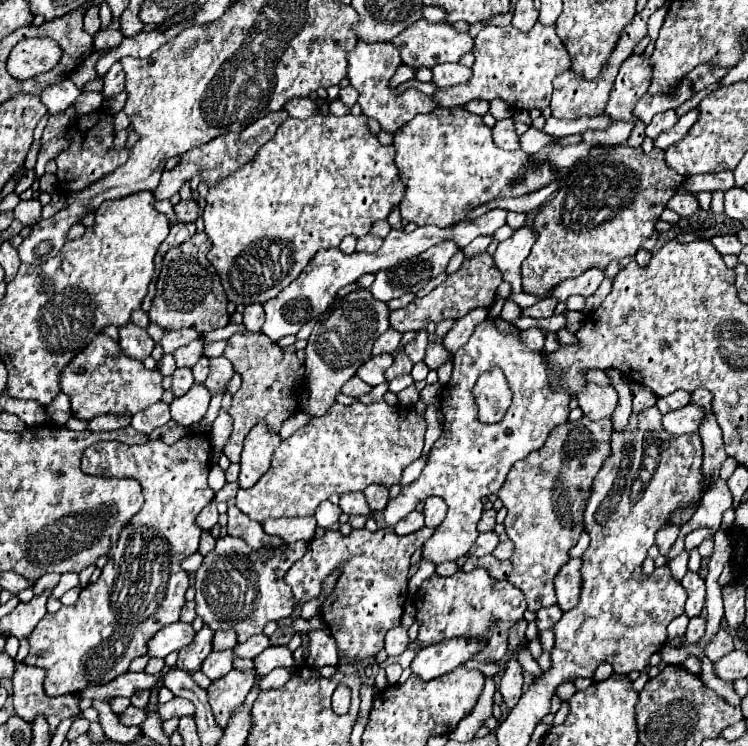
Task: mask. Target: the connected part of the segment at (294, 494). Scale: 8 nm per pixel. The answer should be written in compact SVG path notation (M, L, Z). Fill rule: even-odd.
M376 401L370 405L352 403L342 405L334 403L326 415L310 419L300 427L292 437L280 443L272 455L270 469L258 479L250 489L240 489L236 495L236 507L254 521L264 521L268 517L306 517L314 515L316 507L326 501L332 493L350 493L364 491L368 485L392 487L400 483L402 471L422 455L424 447L426 419L420 417L414 409L392 407L386 401Z

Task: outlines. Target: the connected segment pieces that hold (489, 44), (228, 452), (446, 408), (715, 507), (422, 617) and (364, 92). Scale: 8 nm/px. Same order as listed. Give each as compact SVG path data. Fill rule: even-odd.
M540 21L534 23L532 31L516 31L516 27L494 27L486 25L474 39L474 65L472 65L472 79L468 83L454 85L450 89L440 89L434 97L438 99L440 107L456 107L464 105L472 99L502 99L514 111L522 109L544 109L550 105L552 95L552 81L556 75L570 69L570 55L556 35L554 25L542 25Z
M250 331L234 333L228 339L224 357L234 365L234 371L240 373L242 387L232 395L232 407L228 409L228 415L234 419L234 429L222 453L230 459L230 463L240 463L244 439L256 423L266 423L268 431L278 433L282 423L298 409L298 399L304 389L304 363L294 351L280 349L262 333Z
M490 319L476 325L476 329L470 335L468 343L462 345L454 353L452 363L454 363L452 377L450 377L448 385L442 389L442 395L440 395L440 405L442 405L442 413L444 413L444 431L438 437L438 441L434 443L420 477L416 481L412 481L410 485L402 487L400 494L392 499L384 510L385 523L390 527L394 527L402 517L406 517L414 509L414 505L420 503L420 499L428 499L428 497L444 499L444 503L448 505L446 519L440 523L440 527L436 527L436 533L430 537L430 543L426 543L424 555L422 555L422 557L430 559L436 565L444 563L444 561L456 561L456 559L460 559L468 553L468 549L472 547L472 543L478 537L476 523L478 523L480 513L482 513L482 497L498 493L498 489L502 487L502 483L504 483L504 479L510 471L510 467L516 461L530 455L532 451L540 449L544 445L548 433L556 425L566 423L568 413L570 413L570 409L568 409L568 403L570 403L568 391L556 391L556 389L548 387L548 359L546 359L546 353L544 351L528 351L520 343L518 335L500 331ZM492 367L500 367L504 371L508 385L514 389L514 401L512 401L506 417L500 423L484 425L476 419L476 405L474 405L472 385L476 383L476 377L482 371L488 371Z
M716 479L702 495L700 505L692 518L681 528L676 542L668 553L668 560L672 560L685 550L684 538L691 531L707 527L717 532L720 529L722 513L730 507L732 507L732 493L724 479Z
M474 569L472 573L458 571L452 577L432 575L426 579L414 599L416 621L420 623L418 641L420 647L428 647L434 641L444 641L450 637L484 637L488 635L488 647L476 655L478 661L498 661L508 651L508 629L522 619L526 611L526 601L520 589L512 587L508 581L496 581L484 569Z
M358 39L356 47L348 51L348 79L350 85L360 93L358 105L362 107L362 113L366 117L372 117L380 123L384 131L396 133L404 123L414 119L418 113L432 113L438 103L434 97L418 91L418 89L406 89L404 93L396 93L390 89L390 79L396 73L400 65L400 53L390 43L364 43Z

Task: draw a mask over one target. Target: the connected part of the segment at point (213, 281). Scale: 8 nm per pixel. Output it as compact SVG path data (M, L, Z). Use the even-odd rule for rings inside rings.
M196 233L192 239L174 247L172 251L164 255L162 271L156 281L156 297L152 301L152 309L148 311L148 317L152 323L160 325L162 329L192 327L198 333L208 333L228 325L230 321L226 311L228 299L224 295L216 269L206 259L208 251L210 251L208 235Z

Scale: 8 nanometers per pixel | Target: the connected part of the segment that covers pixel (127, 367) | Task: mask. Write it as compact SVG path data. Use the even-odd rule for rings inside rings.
M100 333L60 375L60 391L70 397L70 409L74 417L82 421L92 421L98 415L136 415L152 403L160 401L162 375L158 371L148 371L140 361L126 357L120 345L108 335Z

